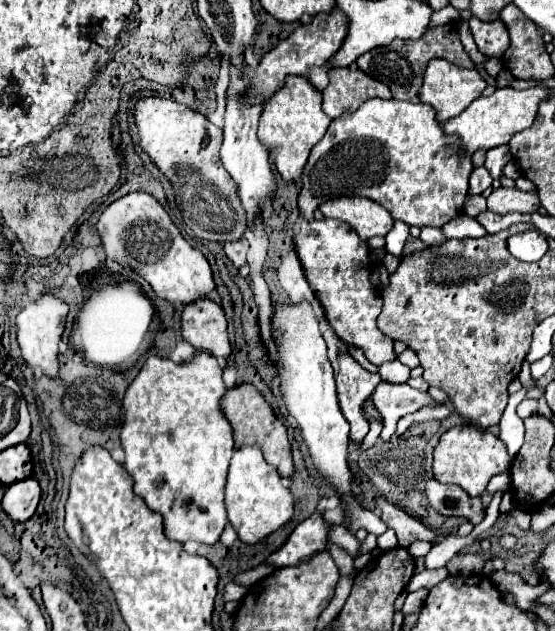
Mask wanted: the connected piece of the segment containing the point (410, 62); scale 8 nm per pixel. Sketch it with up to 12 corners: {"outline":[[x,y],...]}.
{"outline":[[453,25],[361,55],[365,75],[417,101],[429,59],[475,67]]}

